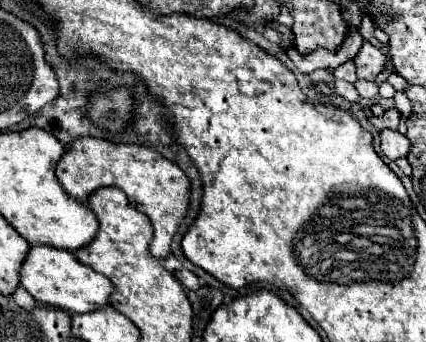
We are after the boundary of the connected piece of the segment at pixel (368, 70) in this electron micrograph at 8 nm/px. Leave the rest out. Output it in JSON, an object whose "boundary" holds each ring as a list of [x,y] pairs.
{"boundary":[[[363,42],[363,48],[355,56],[355,66],[359,80],[373,82],[387,68],[387,60],[379,48],[371,46],[369,42]]]}

